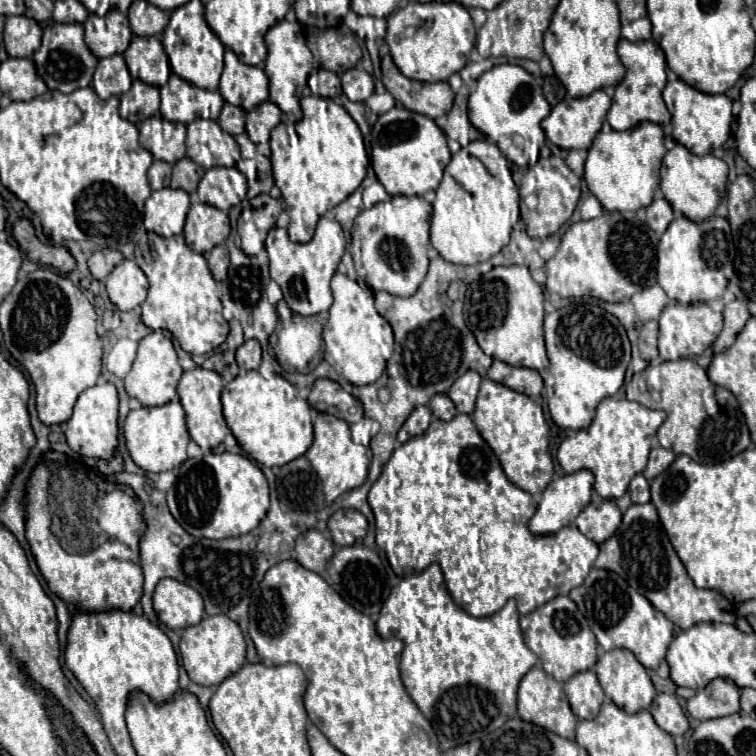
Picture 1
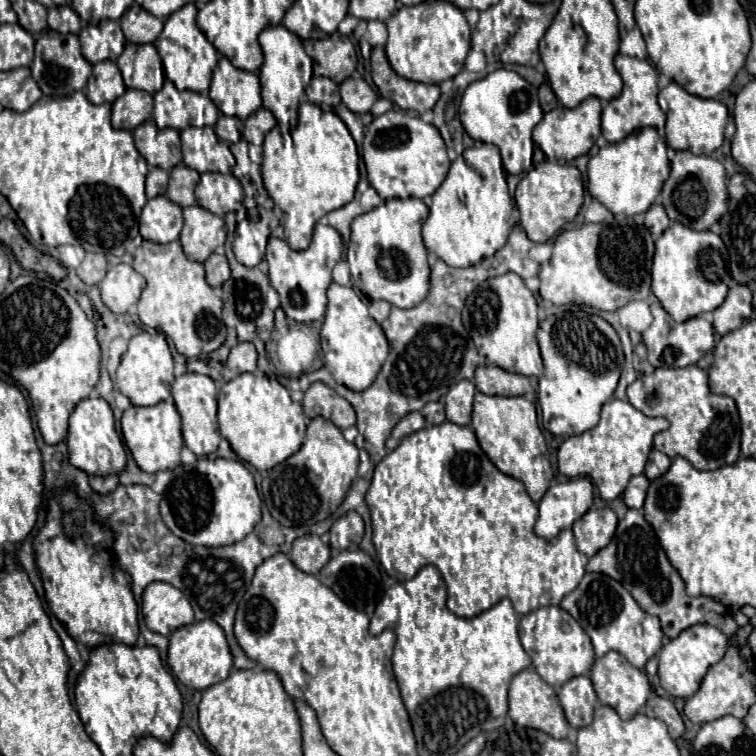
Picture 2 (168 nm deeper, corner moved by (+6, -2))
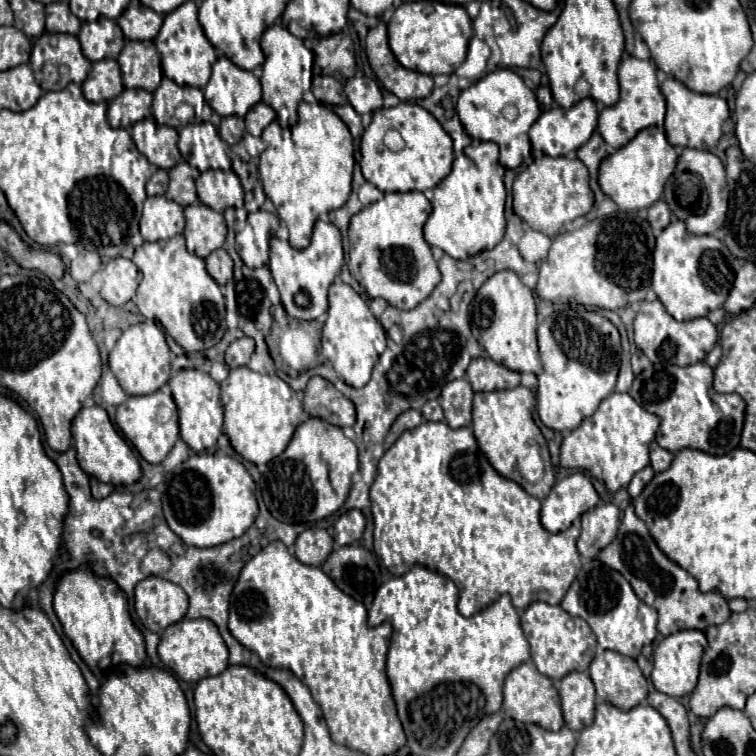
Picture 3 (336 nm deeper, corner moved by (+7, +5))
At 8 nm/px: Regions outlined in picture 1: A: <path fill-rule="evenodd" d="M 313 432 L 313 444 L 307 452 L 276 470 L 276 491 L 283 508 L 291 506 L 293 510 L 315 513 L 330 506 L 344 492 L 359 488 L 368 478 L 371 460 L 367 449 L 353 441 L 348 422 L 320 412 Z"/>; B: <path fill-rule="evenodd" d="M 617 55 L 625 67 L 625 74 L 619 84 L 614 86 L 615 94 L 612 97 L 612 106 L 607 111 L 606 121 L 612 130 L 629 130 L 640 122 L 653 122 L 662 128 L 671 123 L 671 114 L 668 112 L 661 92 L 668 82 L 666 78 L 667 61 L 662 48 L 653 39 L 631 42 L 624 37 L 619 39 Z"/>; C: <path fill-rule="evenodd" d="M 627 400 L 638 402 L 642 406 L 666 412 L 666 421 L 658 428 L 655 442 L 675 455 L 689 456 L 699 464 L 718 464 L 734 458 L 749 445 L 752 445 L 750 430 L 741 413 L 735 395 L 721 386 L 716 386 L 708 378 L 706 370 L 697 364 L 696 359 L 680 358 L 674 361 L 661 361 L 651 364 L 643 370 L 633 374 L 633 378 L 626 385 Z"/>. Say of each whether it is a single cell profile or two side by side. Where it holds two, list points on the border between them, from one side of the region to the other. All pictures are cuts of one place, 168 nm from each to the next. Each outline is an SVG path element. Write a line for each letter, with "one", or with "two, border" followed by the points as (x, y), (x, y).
A: one
B: one
C: one

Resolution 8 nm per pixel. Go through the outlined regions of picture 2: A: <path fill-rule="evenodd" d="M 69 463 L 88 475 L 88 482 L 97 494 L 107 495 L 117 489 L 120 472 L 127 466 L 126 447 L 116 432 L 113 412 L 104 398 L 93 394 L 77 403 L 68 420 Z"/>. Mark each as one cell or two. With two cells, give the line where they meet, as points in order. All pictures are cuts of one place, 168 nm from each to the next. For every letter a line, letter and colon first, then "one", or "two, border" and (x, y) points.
A: two, border (118, 475), (116, 473), (109, 473), (106, 475), (91, 474), (88, 476)

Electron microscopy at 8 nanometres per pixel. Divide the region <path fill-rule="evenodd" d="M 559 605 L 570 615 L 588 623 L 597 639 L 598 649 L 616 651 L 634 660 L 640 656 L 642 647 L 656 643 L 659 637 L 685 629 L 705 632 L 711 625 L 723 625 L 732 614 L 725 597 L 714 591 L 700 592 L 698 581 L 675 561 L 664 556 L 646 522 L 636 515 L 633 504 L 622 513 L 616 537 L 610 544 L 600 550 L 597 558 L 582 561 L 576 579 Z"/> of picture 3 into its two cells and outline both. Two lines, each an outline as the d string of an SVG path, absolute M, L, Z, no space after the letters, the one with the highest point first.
M633 504L622 513L616 537L600 550L597 560L618 571L630 583L636 596L656 609L660 637L685 629L705 632L711 625L723 625L732 614L725 597L714 591L700 592L698 581L675 561L664 556L646 522L636 515Z
M584 559L576 579L559 604L564 611L588 623L597 639L598 649L611 650L636 660L642 647L658 641L658 613L636 596L630 583L608 565L593 559Z

